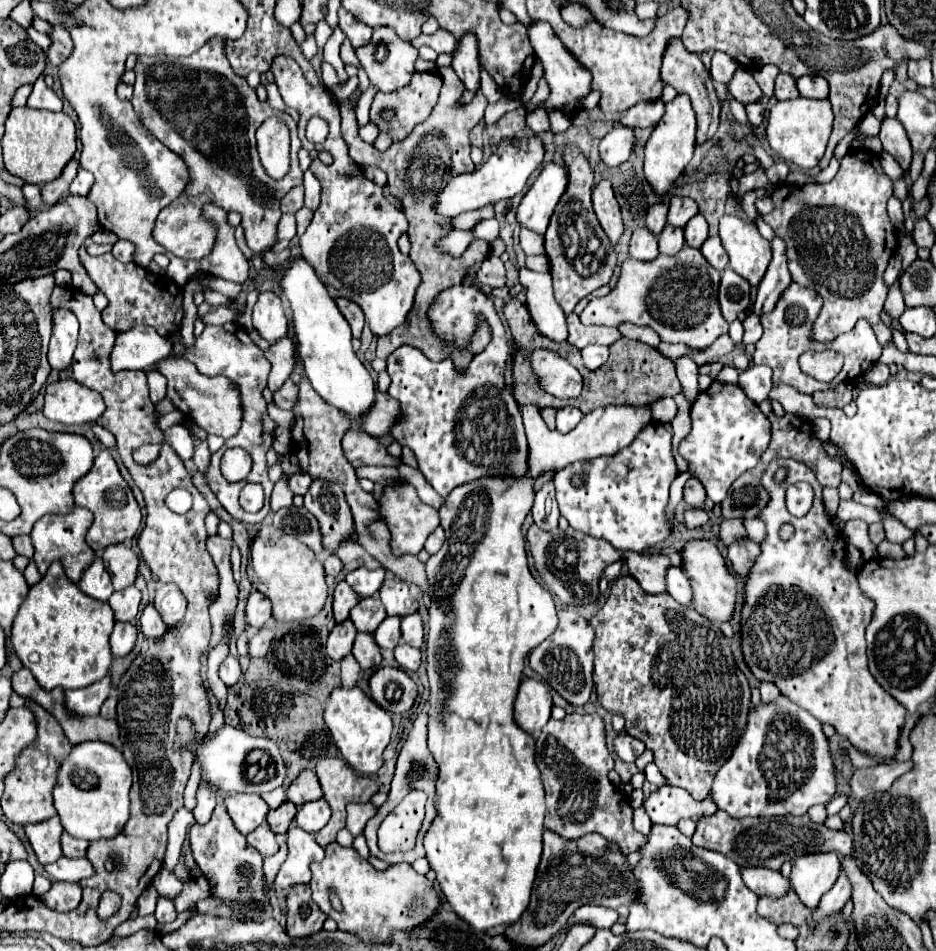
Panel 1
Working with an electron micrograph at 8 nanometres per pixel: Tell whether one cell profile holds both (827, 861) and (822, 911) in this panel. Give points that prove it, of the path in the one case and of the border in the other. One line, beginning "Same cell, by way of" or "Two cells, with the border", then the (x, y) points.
Two cells, with the border (815, 908), (818, 907), (822, 896), (829, 892), (836, 883), (840, 869)

